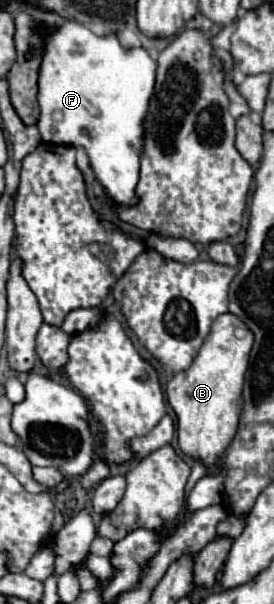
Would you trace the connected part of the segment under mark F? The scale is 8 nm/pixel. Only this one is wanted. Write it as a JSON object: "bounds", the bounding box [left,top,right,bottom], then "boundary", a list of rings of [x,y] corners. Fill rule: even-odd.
{"bounds":[38,22,156,208],"boundary":[[[66,22],[48,32],[46,44],[38,78],[42,110],[38,130],[44,142],[82,146],[110,202],[124,208],[136,206],[142,120],[154,94],[156,62],[142,46],[122,50],[116,34],[96,36],[78,22]]]}

